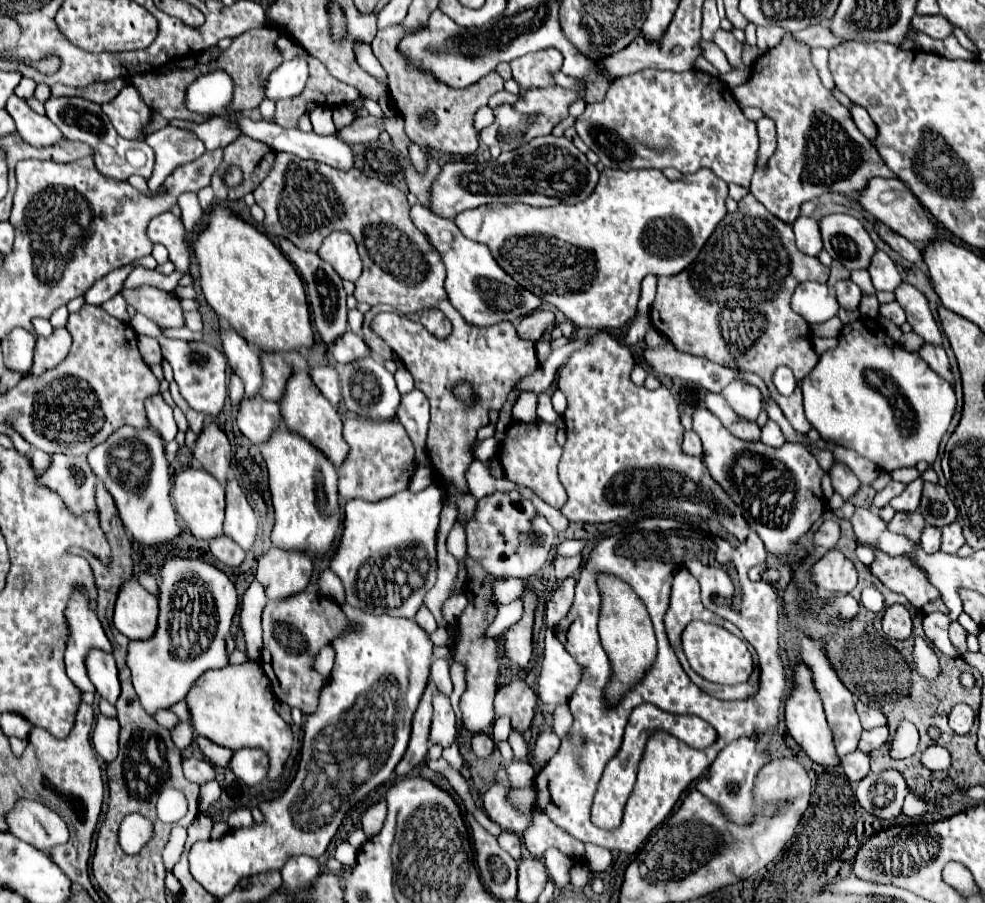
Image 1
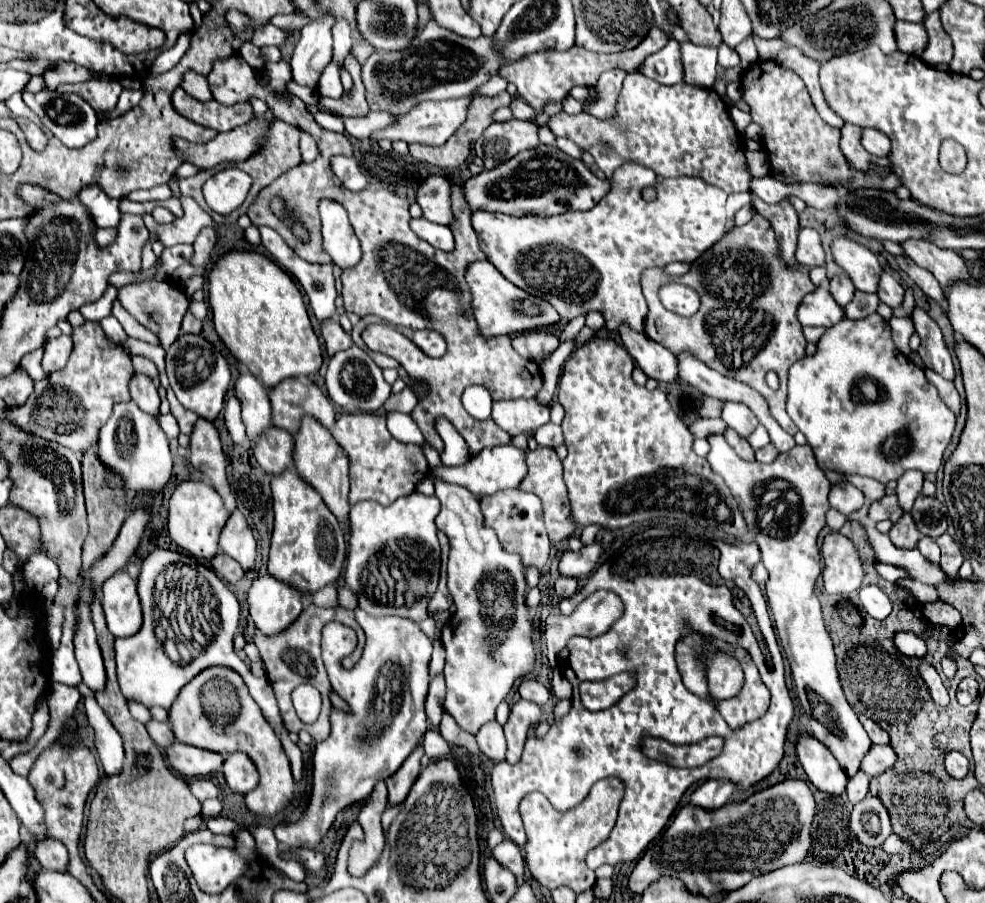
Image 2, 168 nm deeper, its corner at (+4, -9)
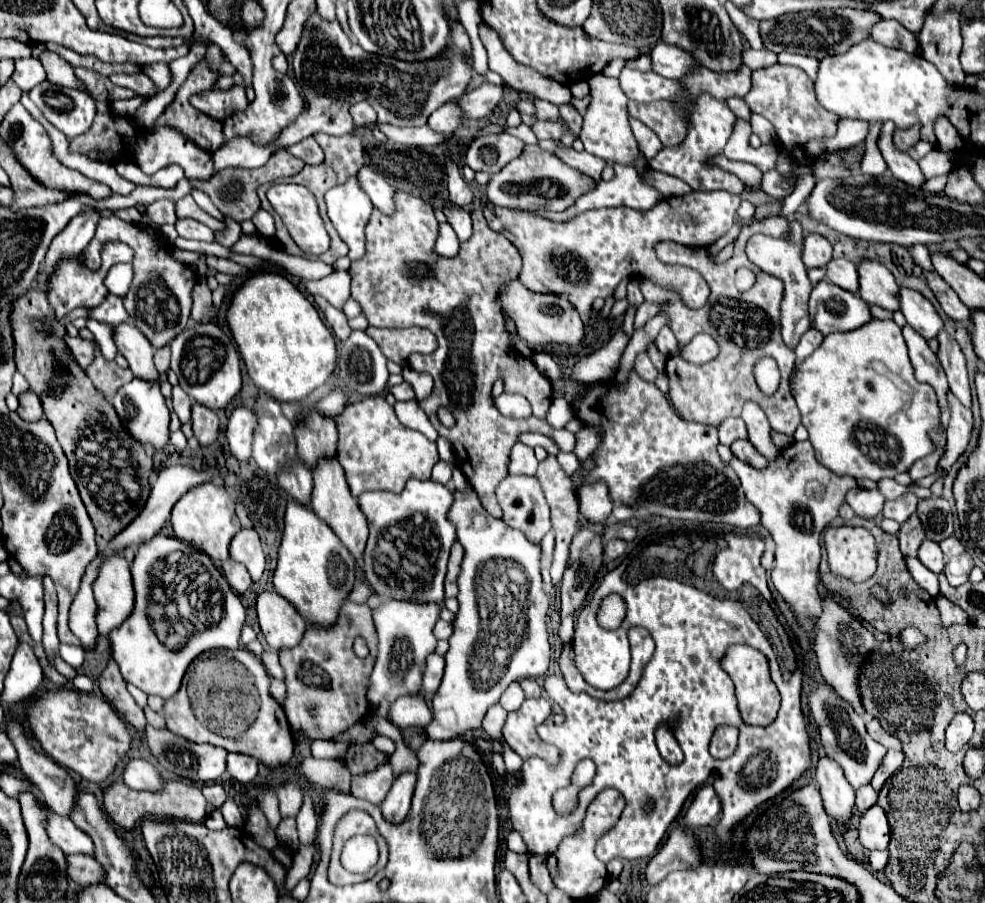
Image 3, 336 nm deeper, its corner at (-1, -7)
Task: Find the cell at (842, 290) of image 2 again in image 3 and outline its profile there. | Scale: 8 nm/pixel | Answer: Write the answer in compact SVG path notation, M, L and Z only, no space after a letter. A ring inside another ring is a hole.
M830 260L826 266L826 280L836 286L842 286L842 290L858 294L858 272L850 260Z

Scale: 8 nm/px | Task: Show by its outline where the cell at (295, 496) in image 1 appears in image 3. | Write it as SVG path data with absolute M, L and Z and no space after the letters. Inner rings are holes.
M288 500L284 512L284 534L278 550L278 566L274 572L274 590L296 606L296 610L312 624L332 624L338 606L346 600L356 580L356 560L338 540L334 530L320 520L314 510L296 500Z

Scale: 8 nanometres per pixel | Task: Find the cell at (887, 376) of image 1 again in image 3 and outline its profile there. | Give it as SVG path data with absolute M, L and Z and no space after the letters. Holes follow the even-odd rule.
M872 318L852 332L824 336L824 342L808 358L804 358L792 374L790 388L802 414L802 424L806 426L816 450L816 460L838 476L870 480L894 478L900 472L908 472L916 460L934 454L936 446L928 432L940 426L938 396L930 384L920 384L916 380L906 342L894 320Z

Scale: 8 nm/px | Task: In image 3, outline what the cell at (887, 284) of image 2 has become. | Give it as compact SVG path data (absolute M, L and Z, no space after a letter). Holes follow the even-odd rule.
M900 288L900 312L904 314L906 322L926 340L936 338L936 334L944 326L934 306L920 292L910 288Z

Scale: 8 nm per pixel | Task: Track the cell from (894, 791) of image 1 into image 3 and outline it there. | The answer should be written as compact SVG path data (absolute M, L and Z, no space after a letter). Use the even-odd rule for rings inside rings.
M874 804L860 816L860 842L868 850L884 850L890 842L890 826L884 810Z

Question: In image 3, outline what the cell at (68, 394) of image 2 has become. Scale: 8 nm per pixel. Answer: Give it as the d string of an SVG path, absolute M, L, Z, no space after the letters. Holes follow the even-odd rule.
M94 344L94 346L96 346L94 362L86 368L86 376L92 380L94 388L96 388L106 400L110 400L110 398L114 398L114 394L116 394L124 384L128 384L128 382L134 378L134 374L132 374L128 368L126 368L126 370L120 368L116 362L108 362L108 360L102 356L98 344Z

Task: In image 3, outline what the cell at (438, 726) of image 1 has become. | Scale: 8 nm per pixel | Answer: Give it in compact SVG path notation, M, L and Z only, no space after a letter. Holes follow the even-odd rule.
M430 654L430 658L426 660L426 670L424 670L426 694L434 696L434 692L438 692L438 684L442 682L442 674L444 674L444 658L438 654Z

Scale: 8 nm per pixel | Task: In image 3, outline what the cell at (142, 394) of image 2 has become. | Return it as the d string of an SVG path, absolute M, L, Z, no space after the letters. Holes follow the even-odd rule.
M120 324L114 328L118 352L124 354L132 374L146 382L158 382L158 370L152 362L152 346L134 324Z

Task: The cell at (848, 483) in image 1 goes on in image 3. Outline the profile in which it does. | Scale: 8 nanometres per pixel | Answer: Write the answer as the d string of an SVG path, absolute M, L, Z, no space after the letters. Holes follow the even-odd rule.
M854 488L846 494L846 504L856 512L860 518L874 518L882 512L884 498L880 490L866 490L866 488Z

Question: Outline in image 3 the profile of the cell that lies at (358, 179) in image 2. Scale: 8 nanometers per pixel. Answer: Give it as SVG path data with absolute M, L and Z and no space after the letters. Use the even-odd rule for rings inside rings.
M362 166L356 174L360 188L370 194L370 200L376 208L380 208L386 214L392 214L394 204L392 204L392 196L394 196L394 188L384 180L384 176L376 174L374 170L370 170L368 166Z

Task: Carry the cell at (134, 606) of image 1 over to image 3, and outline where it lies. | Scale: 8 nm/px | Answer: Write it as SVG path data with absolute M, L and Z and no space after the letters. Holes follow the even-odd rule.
M114 556L108 558L102 568L100 574L94 582L94 596L98 602L98 630L102 636L108 636L114 628L122 626L122 622L126 622L134 610L134 584L132 584L132 572L130 572L130 564L126 562L124 556Z

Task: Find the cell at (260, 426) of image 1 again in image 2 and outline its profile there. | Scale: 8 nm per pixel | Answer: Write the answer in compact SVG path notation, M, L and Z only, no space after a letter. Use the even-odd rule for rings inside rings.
M271 428L267 434L251 444L251 450L259 466L269 474L281 474L289 468L295 468L293 436L281 428Z

